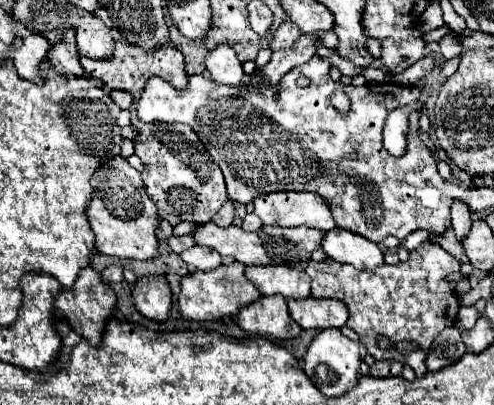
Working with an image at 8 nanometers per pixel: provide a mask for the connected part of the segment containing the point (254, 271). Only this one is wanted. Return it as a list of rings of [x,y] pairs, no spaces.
[[[284,264],[272,266],[248,266],[248,280],[260,290],[262,296],[280,294],[284,298],[308,298],[310,296],[310,276],[304,270],[296,270]]]

